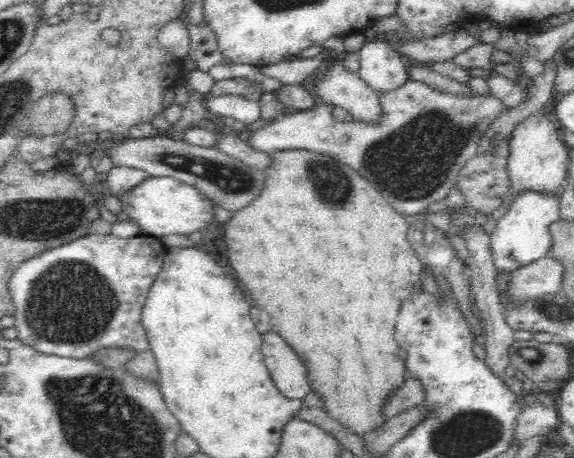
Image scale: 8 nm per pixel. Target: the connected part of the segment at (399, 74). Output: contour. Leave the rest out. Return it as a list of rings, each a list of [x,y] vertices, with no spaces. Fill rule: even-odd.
[[[384,34],[375,39],[366,38],[358,51],[358,74],[378,93],[400,88],[408,80],[408,73],[401,55],[393,49],[392,40]]]

